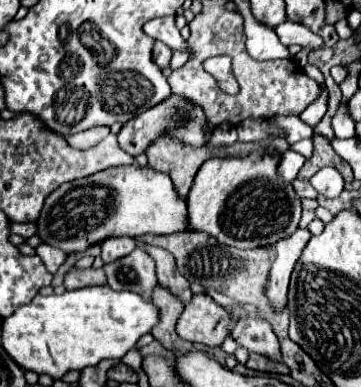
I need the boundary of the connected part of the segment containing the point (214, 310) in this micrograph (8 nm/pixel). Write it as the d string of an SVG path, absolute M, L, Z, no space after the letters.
M193 293L177 321L177 335L191 343L215 347L223 343L229 323L231 315L225 307L207 293Z

